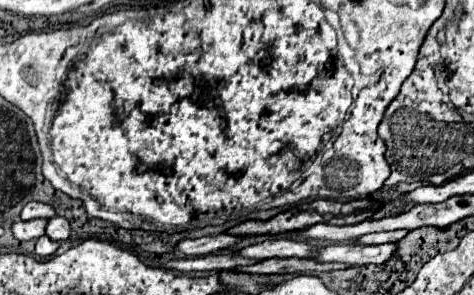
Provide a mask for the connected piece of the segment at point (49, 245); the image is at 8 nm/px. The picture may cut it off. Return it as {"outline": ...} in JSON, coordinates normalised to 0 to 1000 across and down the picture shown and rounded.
{"outline":[[[89,800],[89,807],[76,814],[76,861],[89,868],[89,875],[110,868],[110,861],[122,847],[122,834],[127,834],[127,820],[114,820],[114,814],[105,814],[101,800]]]}

